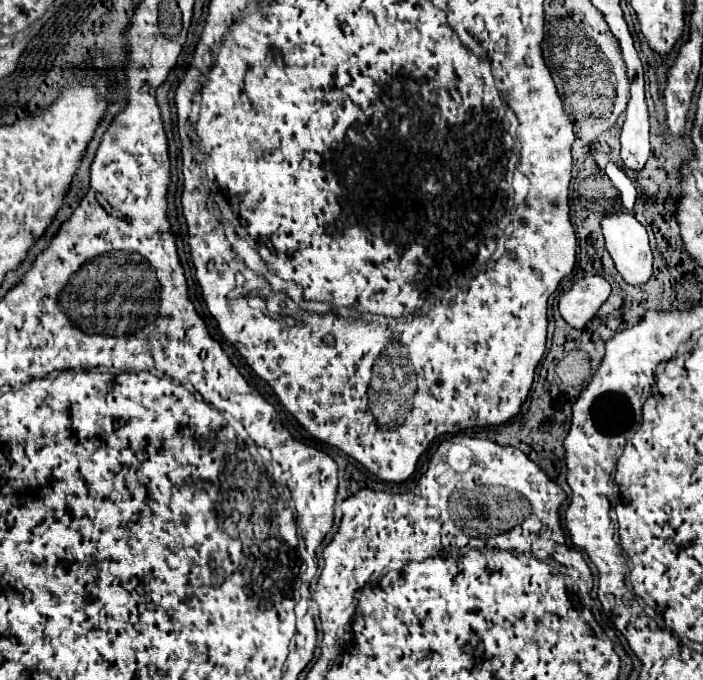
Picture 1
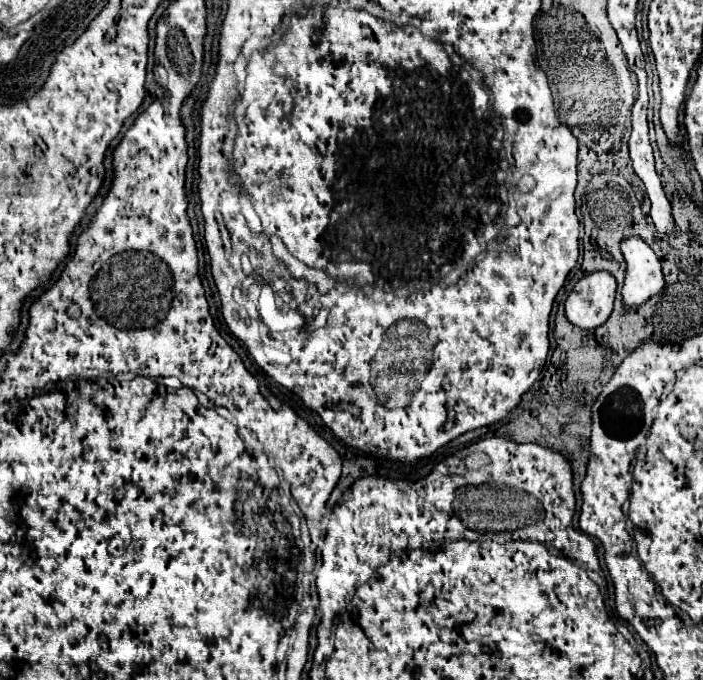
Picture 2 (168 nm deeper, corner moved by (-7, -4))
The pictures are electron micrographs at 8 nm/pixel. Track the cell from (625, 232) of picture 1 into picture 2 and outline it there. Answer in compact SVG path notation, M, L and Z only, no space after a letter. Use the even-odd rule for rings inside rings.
M639 235L621 239L621 253L627 263L625 283L621 289L625 307L641 305L651 295L659 293L665 285L661 273L661 261Z

